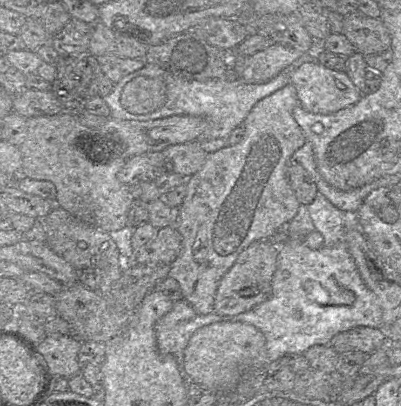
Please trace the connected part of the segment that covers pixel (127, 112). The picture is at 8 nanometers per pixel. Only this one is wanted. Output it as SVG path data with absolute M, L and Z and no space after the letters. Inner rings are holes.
M314 40L306 53L303 53L272 80L253 85L237 80L238 78L185 80L155 64L146 63L141 69L122 77L104 100L110 108L111 117L116 120L151 121L174 115L204 118L207 121L207 128L197 141L209 154L229 146L227 141L229 135L236 127L243 124L252 108L262 99L289 84L292 73L299 66L316 61L324 51L326 51L324 40Z

